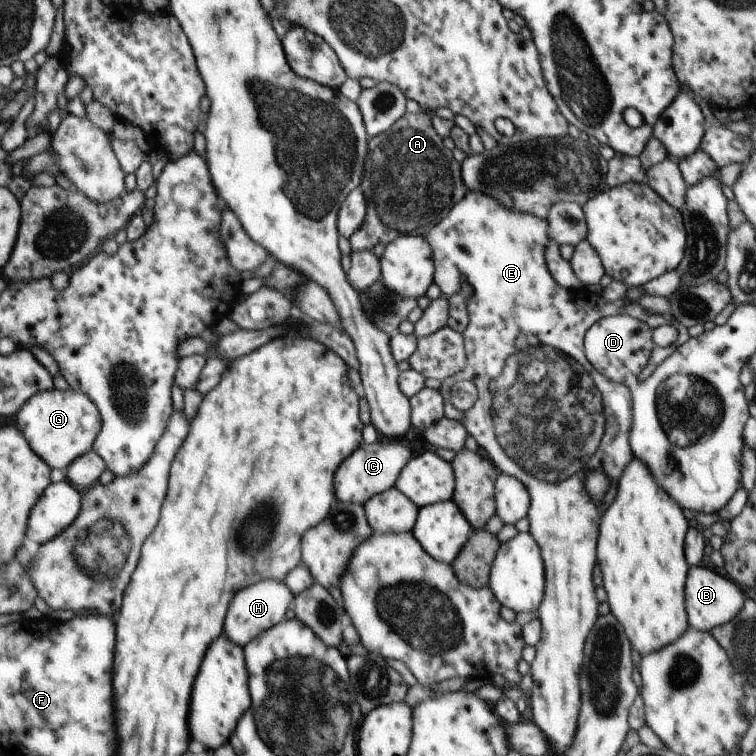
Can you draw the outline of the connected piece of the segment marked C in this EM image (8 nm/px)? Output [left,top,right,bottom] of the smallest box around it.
[333,440,412,504]

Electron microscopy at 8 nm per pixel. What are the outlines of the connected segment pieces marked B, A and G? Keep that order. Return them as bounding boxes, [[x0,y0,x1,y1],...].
[[685,566,747,633],[349,111,468,253],[13,388,101,470]]

